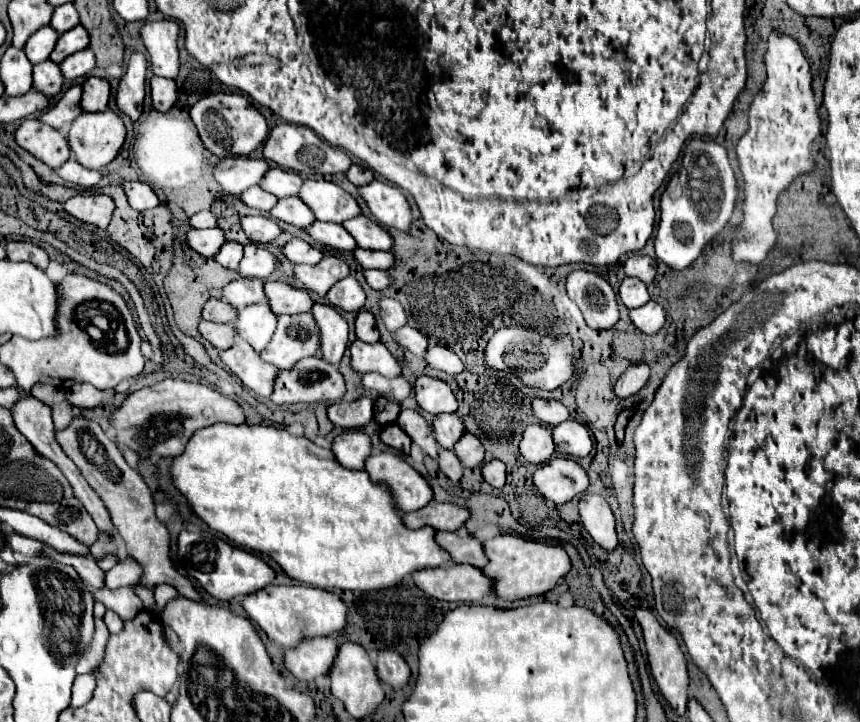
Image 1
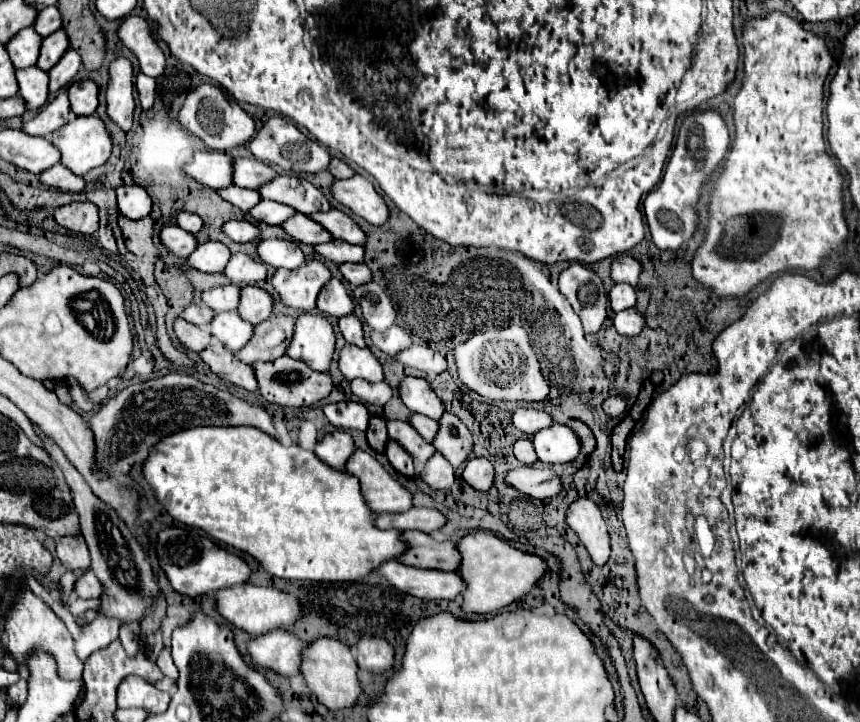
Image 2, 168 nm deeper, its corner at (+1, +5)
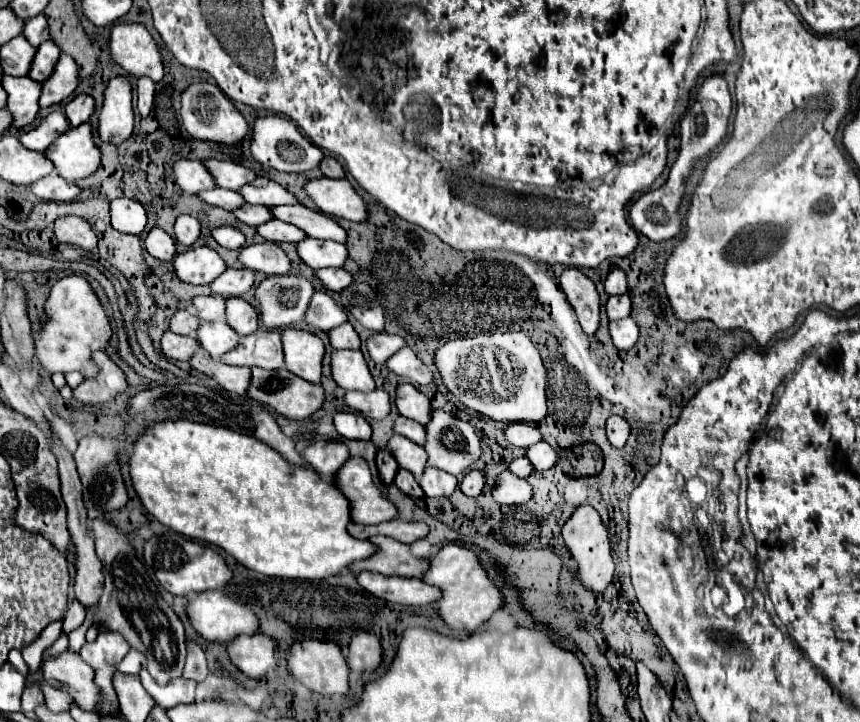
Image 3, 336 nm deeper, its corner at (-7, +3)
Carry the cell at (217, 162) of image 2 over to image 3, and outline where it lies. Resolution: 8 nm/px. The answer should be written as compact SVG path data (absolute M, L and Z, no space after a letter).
M180 159L172 165L172 171L174 171L176 185L188 195L194 195L194 193L200 193L204 189L214 189L216 187L214 179L210 177L210 173L202 165L202 161Z

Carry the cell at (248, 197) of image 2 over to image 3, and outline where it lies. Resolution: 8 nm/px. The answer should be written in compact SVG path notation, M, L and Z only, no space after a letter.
M220 187L210 189L210 191L202 191L202 193L198 193L198 197L202 201L206 201L208 205L214 205L214 207L220 207L220 209L228 209L228 211L238 209L240 205L244 205L244 199L240 197L240 193L230 191L230 189L220 189Z

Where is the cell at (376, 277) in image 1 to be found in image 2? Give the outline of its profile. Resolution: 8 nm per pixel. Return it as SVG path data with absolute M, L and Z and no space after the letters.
M342 263L340 271L342 271L342 277L350 281L354 287L370 283L372 279L372 271L370 267L366 267L366 263Z

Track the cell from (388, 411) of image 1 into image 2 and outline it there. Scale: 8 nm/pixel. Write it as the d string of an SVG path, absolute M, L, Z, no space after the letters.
M372 415L370 417L370 427L366 431L368 443L372 449L376 451L384 451L384 445L388 441L388 433L386 433L386 419L380 415Z

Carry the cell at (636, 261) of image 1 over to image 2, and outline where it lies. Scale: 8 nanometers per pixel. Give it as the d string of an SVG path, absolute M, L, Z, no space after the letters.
M622 253L622 255L618 255L618 257L614 259L610 275L612 275L614 283L630 283L630 285L636 287L642 269L644 269L644 267L642 267L642 263L640 263L638 259L634 259L634 257L628 255L628 253Z

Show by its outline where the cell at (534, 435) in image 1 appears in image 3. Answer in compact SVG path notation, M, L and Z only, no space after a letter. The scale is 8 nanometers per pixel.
M518 457L516 461L512 461L512 463L510 463L508 471L510 471L510 473L514 473L516 477L526 479L526 477L532 473L532 465L530 465L530 461L528 461L526 457Z

